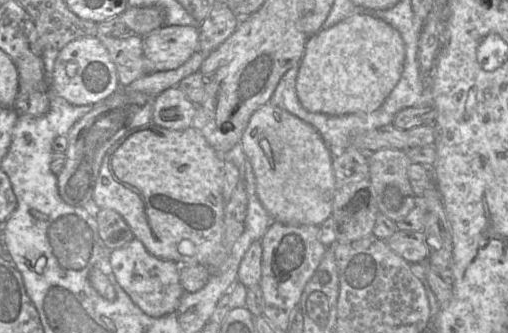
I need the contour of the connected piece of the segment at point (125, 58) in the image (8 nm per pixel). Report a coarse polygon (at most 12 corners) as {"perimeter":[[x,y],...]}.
{"perimeter":[[144,37],[99,39],[120,87],[153,73]]}

